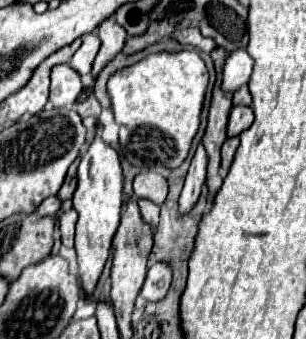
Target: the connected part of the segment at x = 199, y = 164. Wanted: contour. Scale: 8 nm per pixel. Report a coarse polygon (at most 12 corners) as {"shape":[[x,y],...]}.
{"shape":[[198,145],[186,175],[180,215],[198,203],[206,181],[206,151]]}

